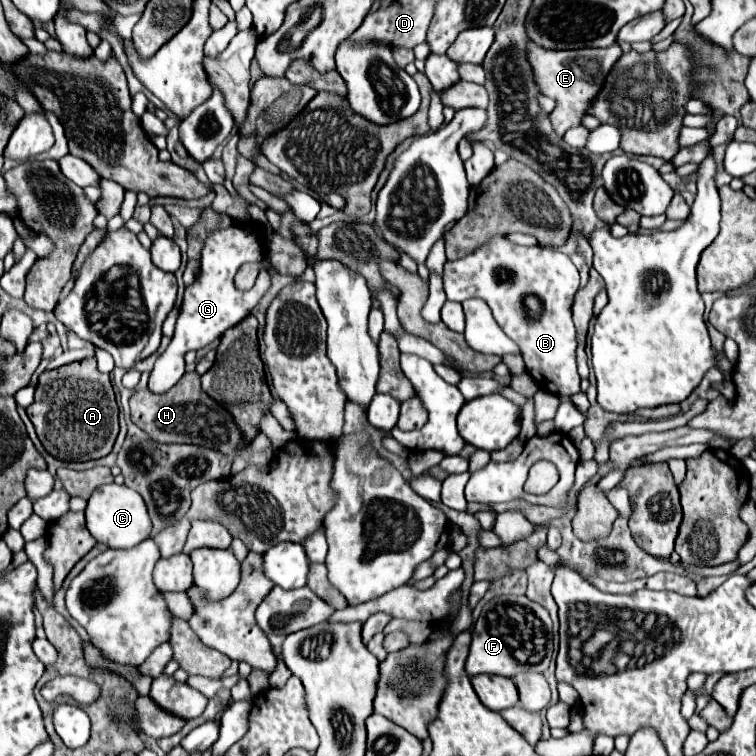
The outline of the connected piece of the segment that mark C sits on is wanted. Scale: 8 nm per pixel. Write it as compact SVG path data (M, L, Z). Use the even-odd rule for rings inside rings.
M104 485L98 487L88 499L86 507L86 527L98 543L108 545L110 549L130 549L150 537L152 521L146 511L144 499L126 485Z

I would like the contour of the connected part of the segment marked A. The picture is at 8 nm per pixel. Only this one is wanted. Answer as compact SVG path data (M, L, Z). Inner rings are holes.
M94 357L44 371L36 385L36 401L26 411L44 449L60 461L106 457L118 435L118 405L110 377L96 369Z

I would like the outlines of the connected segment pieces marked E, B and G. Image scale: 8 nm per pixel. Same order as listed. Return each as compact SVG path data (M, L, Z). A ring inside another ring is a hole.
M536 43L528 45L528 61L532 63L532 69L536 73L536 85L540 85L540 91L552 99L558 101L556 109L550 113L550 121L554 131L562 137L566 129L580 125L580 117L586 113L588 103L596 97L596 91L600 91L600 83L604 81L604 75L612 69L616 59L622 55L622 49L614 43L606 49L544 49Z
M494 237L490 243L474 251L472 255L458 259L458 261L448 261L444 265L444 291L450 301L462 301L470 297L480 297L488 303L492 309L492 315L500 329L520 347L524 363L528 373L534 377L540 389L550 391L554 395L574 395L580 391L580 377L576 371L576 331L572 323L572 301L578 291L580 277L578 269L570 261L568 255L548 249L548 247L520 247L510 243L506 237ZM526 295L538 295L542 301L542 315L540 317L530 317L524 307L524 297Z
M230 225L226 229L214 229L202 249L202 269L200 275L192 285L184 289L184 299L176 323L174 337L168 345L168 349L156 359L154 369L148 379L148 389L152 393L164 393L168 387L158 387L160 383L176 383L184 375L184 353L190 349L202 349L210 345L212 341L220 339L228 329L236 327L242 319L246 319L252 309L260 303L264 293L270 289L270 275L268 271L260 269L260 275L250 291L238 291L234 287L234 275L244 263L262 263L264 261L264 243L262 243L262 233L260 229L252 225Z

